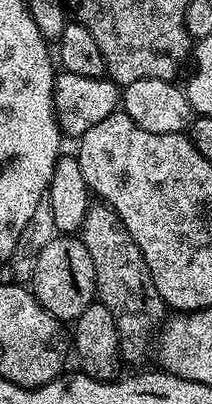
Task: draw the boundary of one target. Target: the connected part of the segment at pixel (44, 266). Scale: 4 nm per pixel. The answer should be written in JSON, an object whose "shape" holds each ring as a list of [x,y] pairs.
{"shape":[[[55,236],[42,248],[42,253],[38,255],[38,265],[34,268],[34,276],[30,283],[30,289],[36,295],[37,300],[55,318],[60,319],[61,323],[75,323],[82,312],[96,298],[96,277],[94,276],[94,260],[90,260],[90,252],[86,252],[86,244],[79,236]]]}

